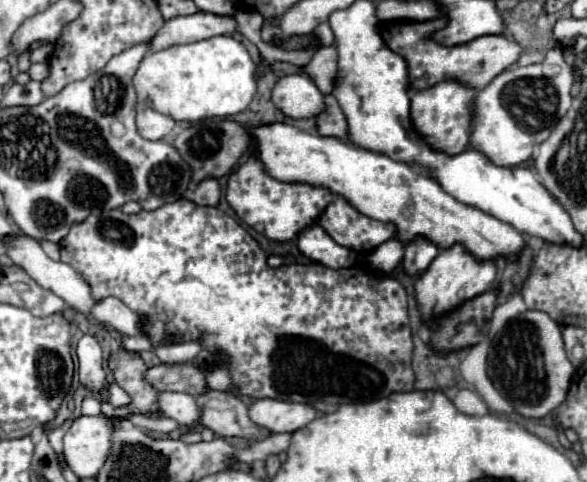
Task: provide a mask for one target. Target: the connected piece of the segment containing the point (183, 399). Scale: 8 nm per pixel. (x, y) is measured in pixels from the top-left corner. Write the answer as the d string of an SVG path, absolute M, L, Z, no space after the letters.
M161 392L157 398L157 406L161 416L177 420L183 428L191 428L199 420L199 408L195 398L181 392Z

